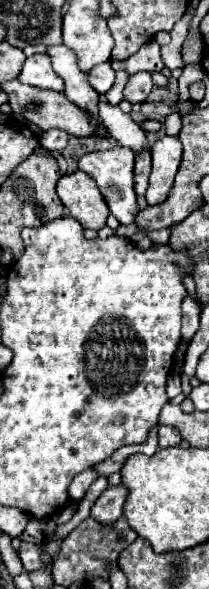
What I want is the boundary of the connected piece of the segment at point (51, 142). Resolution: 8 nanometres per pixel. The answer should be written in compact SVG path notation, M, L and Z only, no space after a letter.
M48 130L48 132L42 132L38 142L46 150L58 150L60 152L68 144L68 134L64 130Z

